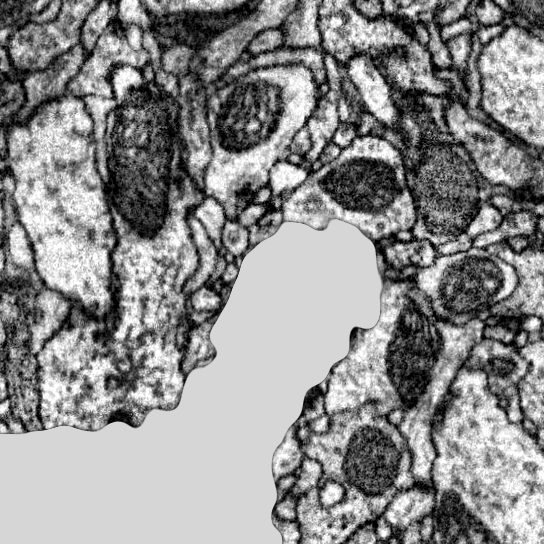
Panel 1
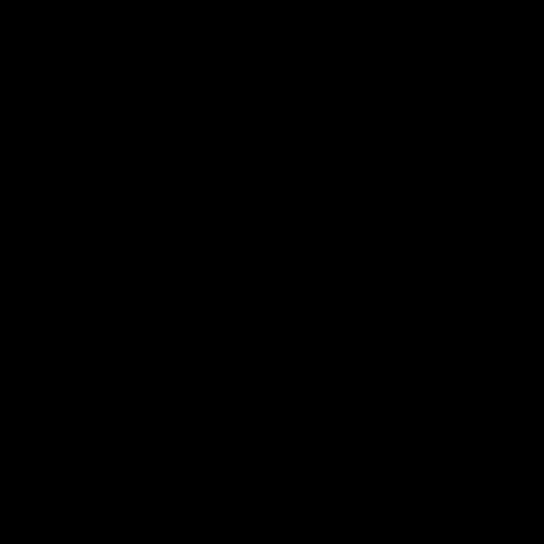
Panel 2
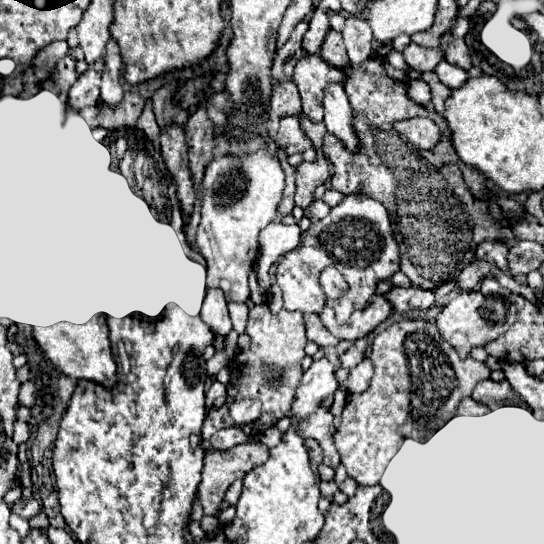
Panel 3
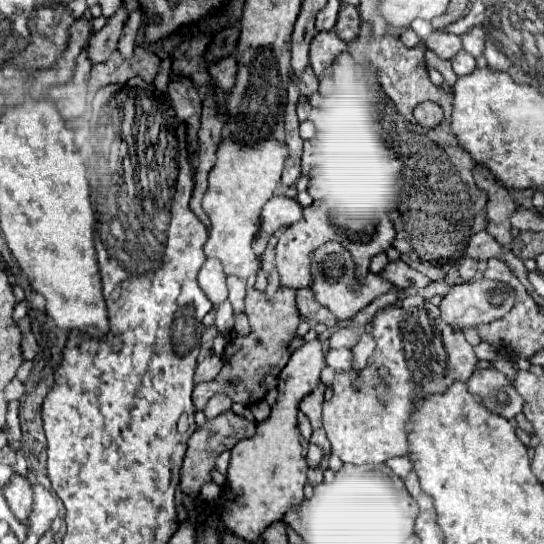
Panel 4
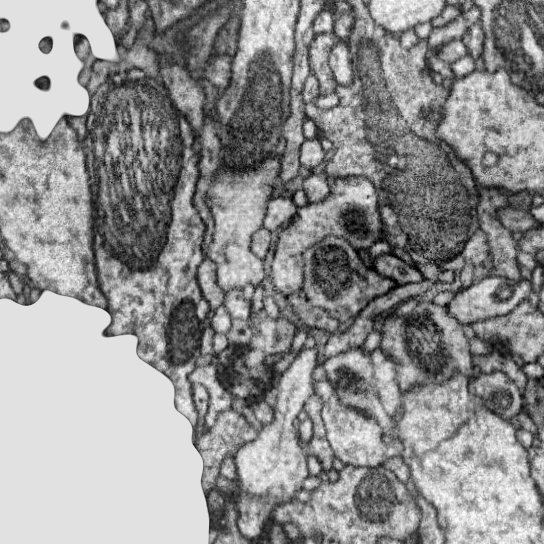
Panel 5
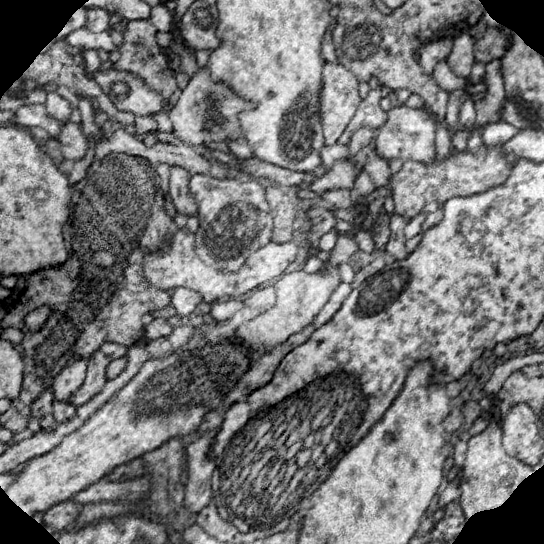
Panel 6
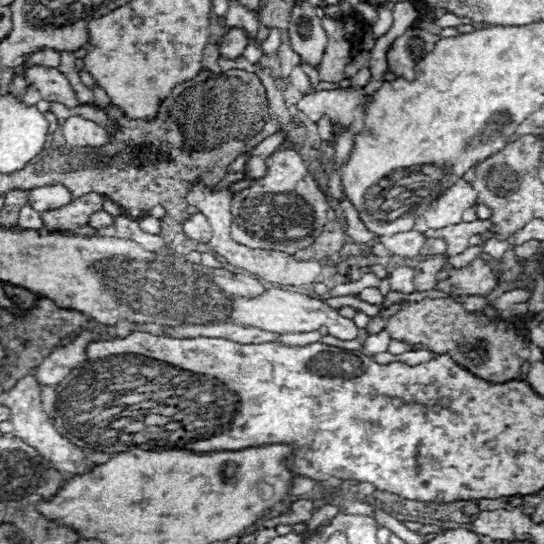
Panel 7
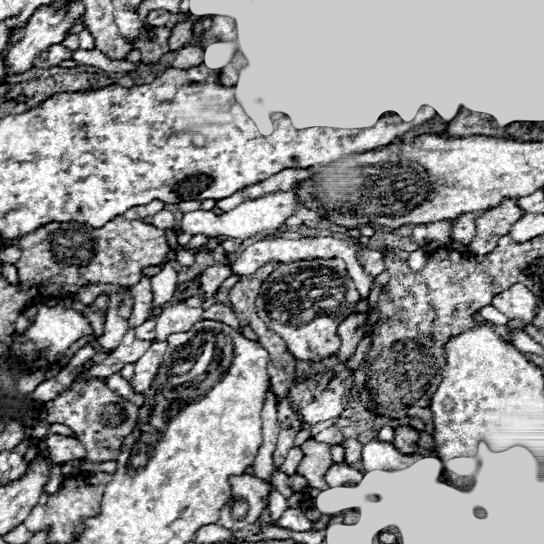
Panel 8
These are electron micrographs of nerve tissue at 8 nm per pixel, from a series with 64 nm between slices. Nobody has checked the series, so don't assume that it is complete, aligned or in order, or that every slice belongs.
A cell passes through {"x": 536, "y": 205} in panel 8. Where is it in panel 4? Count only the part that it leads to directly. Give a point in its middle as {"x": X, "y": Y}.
{"x": 327, "y": 19}

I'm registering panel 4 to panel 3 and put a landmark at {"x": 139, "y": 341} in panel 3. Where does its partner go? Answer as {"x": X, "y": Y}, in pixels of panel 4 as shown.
{"x": 135, "y": 303}

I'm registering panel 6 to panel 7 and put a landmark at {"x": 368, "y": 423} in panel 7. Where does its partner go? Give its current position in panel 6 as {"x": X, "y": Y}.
{"x": 448, "y": 302}

